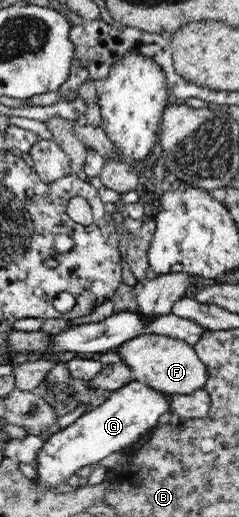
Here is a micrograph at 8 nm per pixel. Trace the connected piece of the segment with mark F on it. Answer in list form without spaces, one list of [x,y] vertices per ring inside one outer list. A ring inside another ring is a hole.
[[[143,334],[131,338],[117,348],[121,360],[131,367],[136,381],[158,393],[192,395],[204,390],[209,370],[197,355],[195,348],[187,342],[164,334]]]

